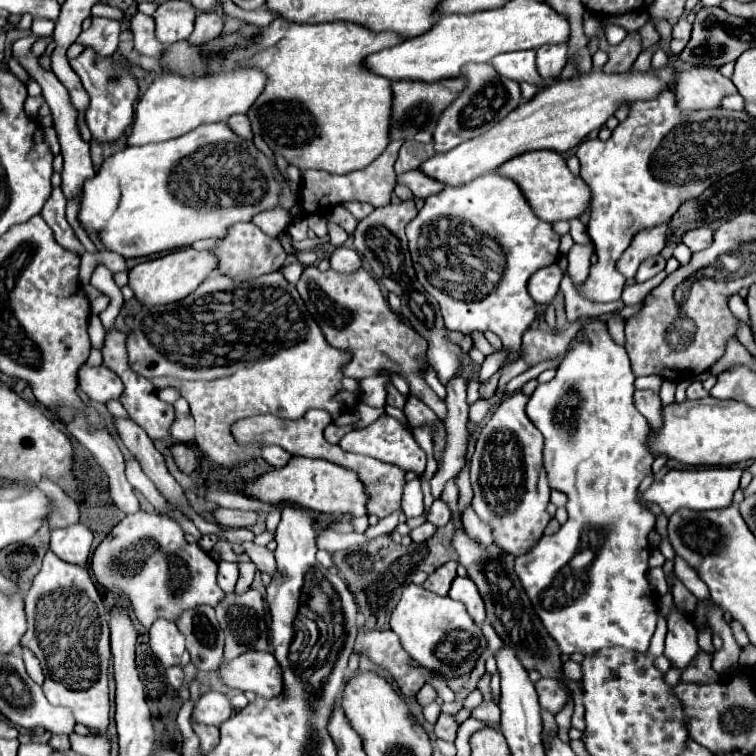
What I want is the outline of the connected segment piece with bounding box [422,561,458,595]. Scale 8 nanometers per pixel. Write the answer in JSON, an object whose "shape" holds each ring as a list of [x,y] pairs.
{"shape":[[[450,561],[450,563],[438,567],[432,575],[428,575],[428,579],[424,581],[422,587],[428,589],[428,591],[434,591],[438,595],[448,595],[450,585],[452,585],[452,581],[456,577],[456,567],[458,567],[456,561]]]}

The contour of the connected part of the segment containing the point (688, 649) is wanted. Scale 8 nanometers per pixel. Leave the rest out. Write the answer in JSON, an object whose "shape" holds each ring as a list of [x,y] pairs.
{"shape":[[[674,609],[668,617],[668,635],[666,635],[666,649],[664,655],[672,663],[674,669],[684,671],[690,667],[700,653],[698,647],[698,631],[684,613]]]}

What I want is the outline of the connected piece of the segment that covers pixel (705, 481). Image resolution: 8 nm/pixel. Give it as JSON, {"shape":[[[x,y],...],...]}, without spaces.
{"shape":[[[708,467],[708,469],[670,469],[664,479],[654,481],[646,491],[644,499],[648,503],[656,503],[666,517],[670,517],[678,509],[692,509],[692,511],[708,511],[708,509],[722,509],[732,503],[734,491],[740,485],[742,469],[722,469],[722,467]]]}

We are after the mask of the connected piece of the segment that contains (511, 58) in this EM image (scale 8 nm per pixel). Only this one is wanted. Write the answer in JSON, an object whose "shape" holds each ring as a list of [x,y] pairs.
{"shape":[[[512,51],[512,53],[500,53],[498,57],[492,59],[492,65],[502,77],[512,79],[516,83],[532,83],[538,87],[546,87],[544,79],[536,71],[536,61],[534,61],[536,51]]]}

